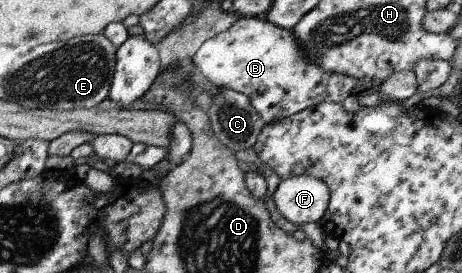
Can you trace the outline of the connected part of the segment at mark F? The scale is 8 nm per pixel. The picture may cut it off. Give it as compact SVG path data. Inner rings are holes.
M314 176L281 180L271 196L276 211L290 223L317 223L329 201L328 187Z

